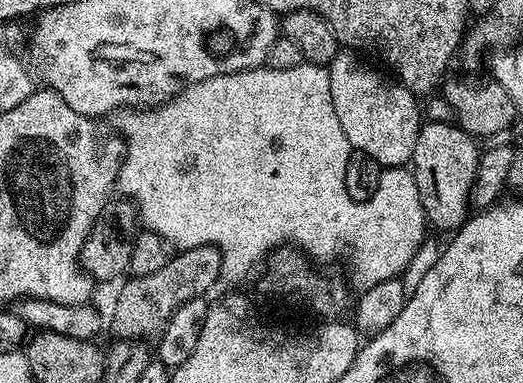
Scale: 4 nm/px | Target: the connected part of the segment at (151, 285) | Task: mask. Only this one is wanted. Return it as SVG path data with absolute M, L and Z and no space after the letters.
M188 247L186 249L180 250L178 253L172 254L165 265L161 265L161 269L157 269L157 273L149 273L148 275L136 275L134 277L128 278L128 283L124 285L123 288L119 291L119 296L115 299L115 312L112 313L111 319L109 315L109 331L113 333L112 336L116 340L128 339L128 340L146 340L146 335L151 335L151 337L158 336L159 332L163 330L163 327L169 321L169 317L173 317L173 313L181 305L185 305L185 301L190 299L197 299L203 296L206 296L208 293L207 290L214 285L215 282L220 282L221 276L223 273L223 266L221 265L221 253L215 247Z

